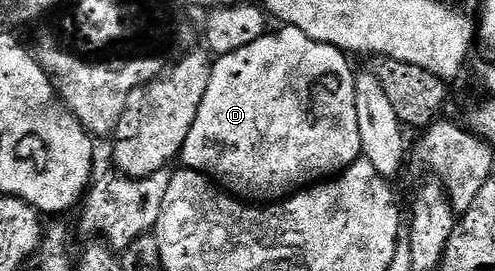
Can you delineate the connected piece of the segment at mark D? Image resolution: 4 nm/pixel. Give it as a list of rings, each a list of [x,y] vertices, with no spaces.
[[[289,27],[279,28],[279,33],[267,32],[265,37],[256,39],[256,43],[248,43],[248,47],[240,47],[240,51],[232,51],[228,55],[218,57],[213,62],[211,82],[200,103],[199,114],[184,140],[180,161],[185,168],[195,169],[197,173],[204,173],[213,179],[225,192],[247,203],[277,203],[295,193],[313,187],[335,175],[343,173],[346,168],[363,156],[360,139],[360,124],[356,111],[356,81],[355,70],[350,70],[347,54],[343,50],[325,45],[319,41],[313,41],[304,31]]]

